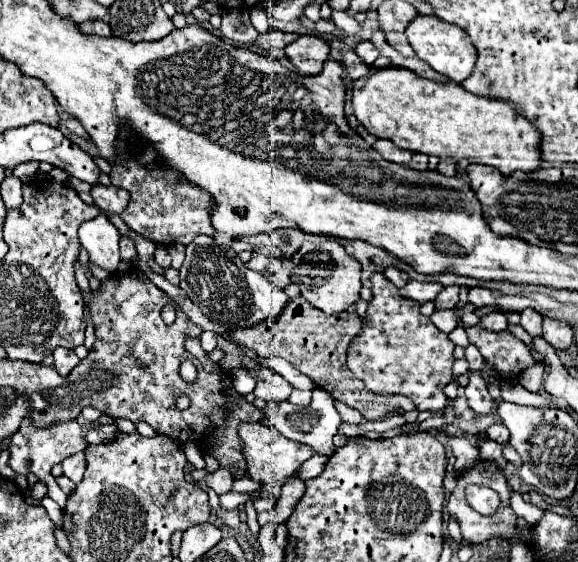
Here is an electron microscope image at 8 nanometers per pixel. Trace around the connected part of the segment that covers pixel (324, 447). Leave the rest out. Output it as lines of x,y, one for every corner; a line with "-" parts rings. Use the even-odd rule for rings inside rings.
316,387
312,393
312,403
306,407
298,407
298,405
292,405
290,401
282,401
282,403
268,405
266,409
262,409
262,413
266,413
266,423
272,425
284,437
294,439
294,441
302,441
302,443
310,445
314,451
324,453
328,457
334,453
336,447
332,445
332,437
338,433
338,427
342,421
340,421
336,407
334,407
334,399
328,393
324,393
324,389

